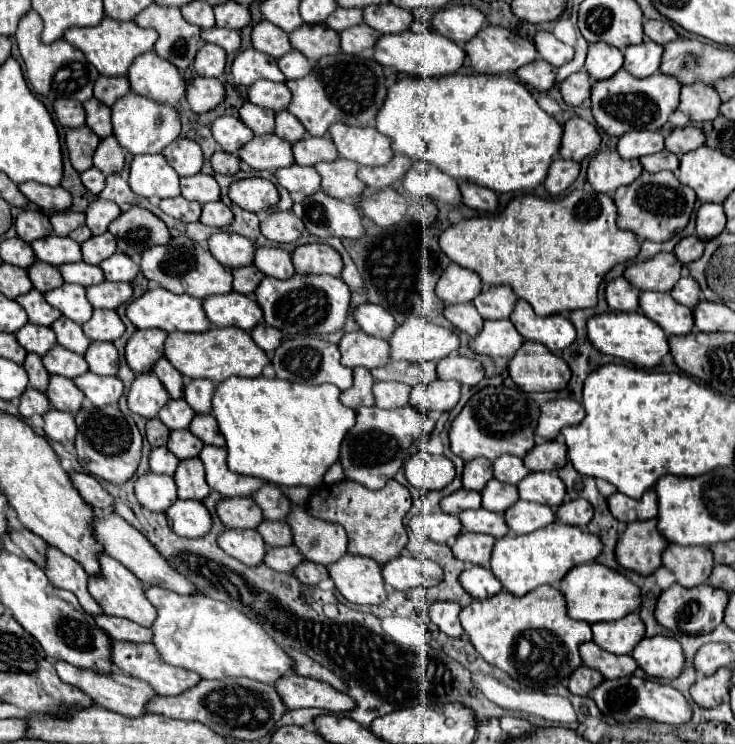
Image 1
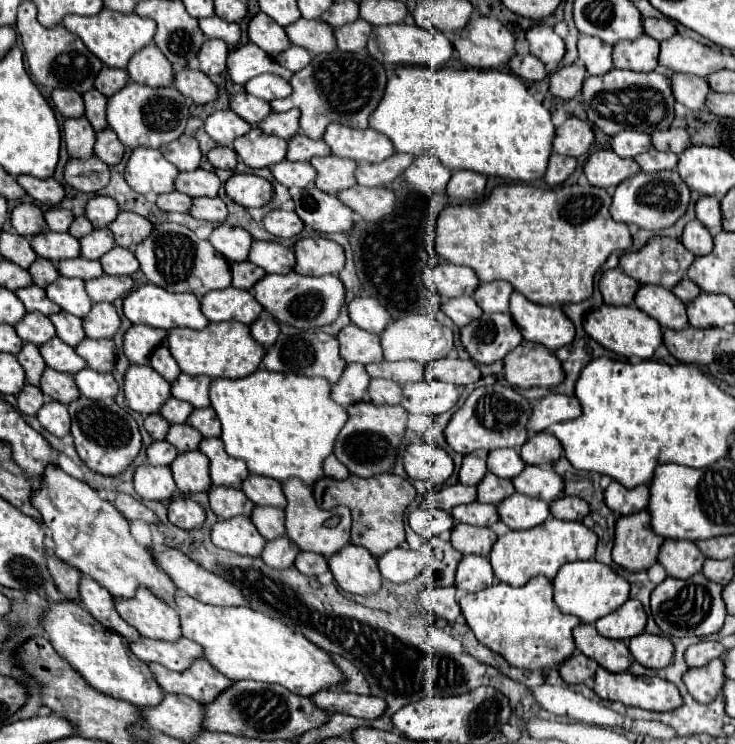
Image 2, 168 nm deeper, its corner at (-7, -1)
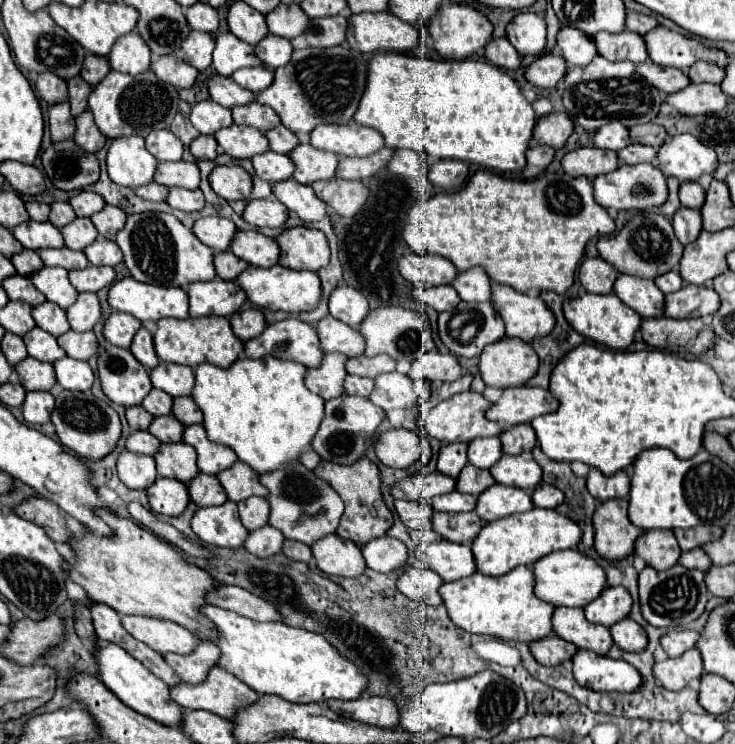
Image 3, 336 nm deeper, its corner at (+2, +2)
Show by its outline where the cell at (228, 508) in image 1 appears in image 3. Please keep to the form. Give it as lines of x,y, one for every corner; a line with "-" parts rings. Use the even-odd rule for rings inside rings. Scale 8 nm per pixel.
198,474
196,480
188,484
188,492
190,492
190,498
198,506
220,506
220,504
224,504
228,500
226,492
220,486
216,476

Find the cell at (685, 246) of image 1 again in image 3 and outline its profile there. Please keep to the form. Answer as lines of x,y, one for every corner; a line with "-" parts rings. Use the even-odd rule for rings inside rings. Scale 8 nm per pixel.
678,208
672,216
672,226
676,232
676,238
682,240
682,244
690,244
698,238
702,230
702,220
700,220
700,210
692,208

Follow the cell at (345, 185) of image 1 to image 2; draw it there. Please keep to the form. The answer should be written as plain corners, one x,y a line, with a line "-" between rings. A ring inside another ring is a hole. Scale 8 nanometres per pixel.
335,155
313,157
311,165
317,169
315,185
325,193
339,193
355,185
355,167
351,159
341,159

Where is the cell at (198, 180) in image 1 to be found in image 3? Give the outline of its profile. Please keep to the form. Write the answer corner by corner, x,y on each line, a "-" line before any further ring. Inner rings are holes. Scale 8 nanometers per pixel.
158,162
158,168
154,172
154,182
162,186
180,186
188,190
196,190
200,184
200,170
194,162

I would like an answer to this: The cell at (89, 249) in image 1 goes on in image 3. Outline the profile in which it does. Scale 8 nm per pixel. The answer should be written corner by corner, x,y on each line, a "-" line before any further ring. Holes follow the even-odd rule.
74,218
60,232
64,236
64,244
70,250
84,250
88,244
92,244
98,238
98,232
90,218

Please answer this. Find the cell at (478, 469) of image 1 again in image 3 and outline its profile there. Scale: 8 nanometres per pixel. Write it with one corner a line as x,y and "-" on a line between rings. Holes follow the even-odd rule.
452,442
452,444
446,444
440,448
436,470
446,474
446,476
456,478
466,464
468,464
466,444
464,442

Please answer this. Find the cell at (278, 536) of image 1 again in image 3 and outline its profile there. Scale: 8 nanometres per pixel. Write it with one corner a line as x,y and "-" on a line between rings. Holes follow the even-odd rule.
260,496
246,498
246,500
238,502
238,514
240,514
240,522
244,524
246,530
256,530
256,528
268,524
268,516
270,516
268,500
260,498

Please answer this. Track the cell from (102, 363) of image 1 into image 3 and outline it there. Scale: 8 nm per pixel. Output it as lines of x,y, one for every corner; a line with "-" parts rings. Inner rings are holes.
68,330
66,334
58,336
58,344
64,348
66,356
76,358
76,360
88,360
98,350
98,340
94,332

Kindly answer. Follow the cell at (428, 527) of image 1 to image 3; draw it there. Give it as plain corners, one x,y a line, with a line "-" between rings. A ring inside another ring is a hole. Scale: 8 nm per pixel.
394,500
394,508
402,522
410,528
428,528
432,520
432,508
428,502
406,502
406,500

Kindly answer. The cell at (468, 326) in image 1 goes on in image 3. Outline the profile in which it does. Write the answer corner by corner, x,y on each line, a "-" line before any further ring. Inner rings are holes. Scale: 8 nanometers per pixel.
424,286
424,288
416,288
414,296
424,302
426,306
434,308
436,312
444,312
450,308
458,306
458,292
454,292
454,288
450,286

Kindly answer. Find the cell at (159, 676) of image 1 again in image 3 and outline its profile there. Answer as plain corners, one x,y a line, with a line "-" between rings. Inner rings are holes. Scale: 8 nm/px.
220,666
210,670
206,682
180,684
172,688
170,696
186,710
208,710
226,720
234,720
240,708
246,708
260,698
258,692

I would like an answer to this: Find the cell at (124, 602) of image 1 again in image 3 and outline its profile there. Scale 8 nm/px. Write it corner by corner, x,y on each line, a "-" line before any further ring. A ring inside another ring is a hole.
122,616
122,626
130,636
148,644
158,654
190,654
198,646
198,638
186,628
146,616

